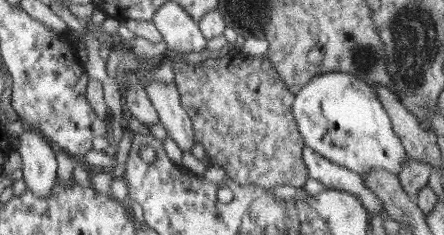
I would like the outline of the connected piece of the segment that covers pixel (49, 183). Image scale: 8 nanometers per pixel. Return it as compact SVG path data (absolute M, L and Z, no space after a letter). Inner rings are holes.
M27 128L20 135L20 148L17 152L22 157L23 178L26 186L36 196L50 196L54 186L57 162L53 146L38 131Z

